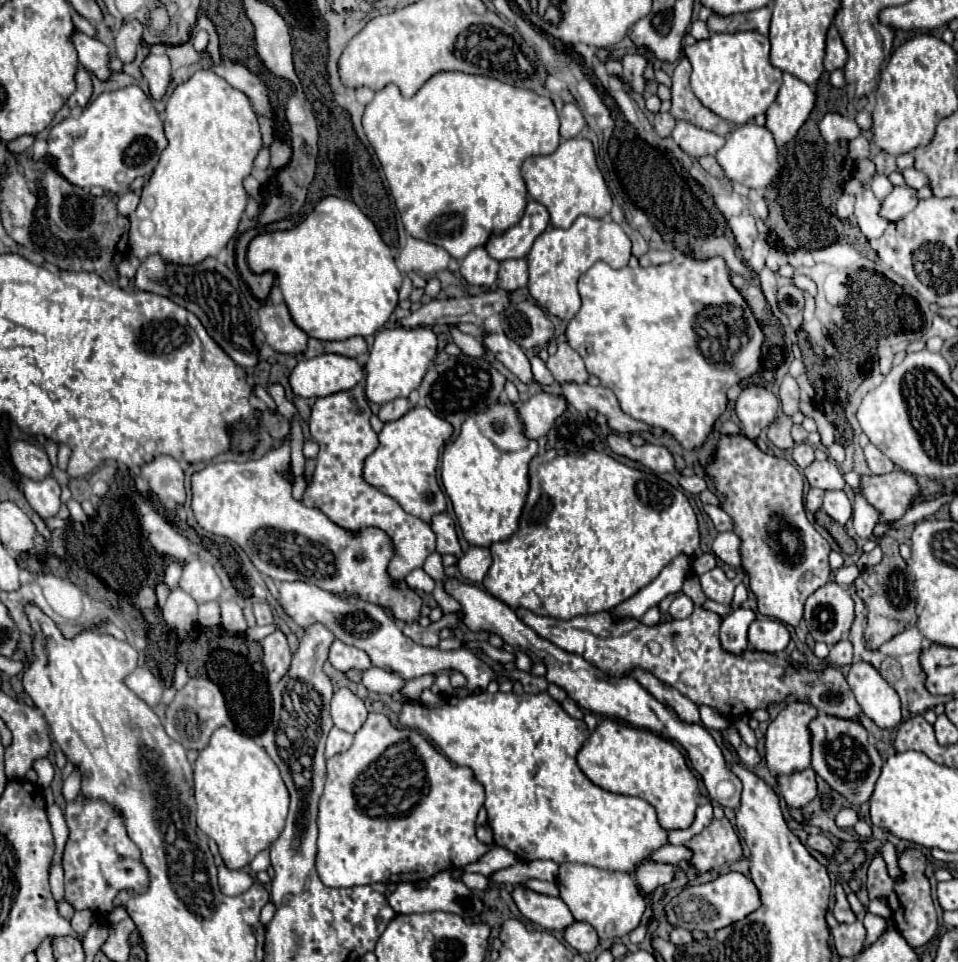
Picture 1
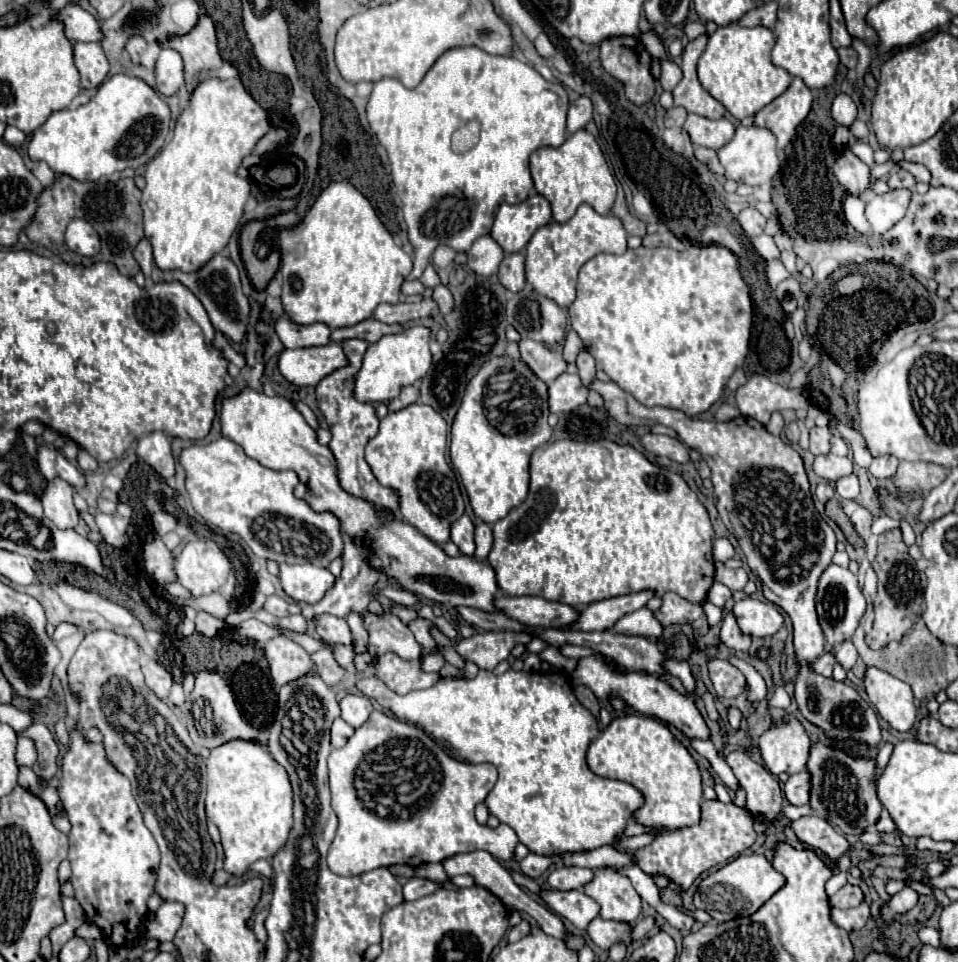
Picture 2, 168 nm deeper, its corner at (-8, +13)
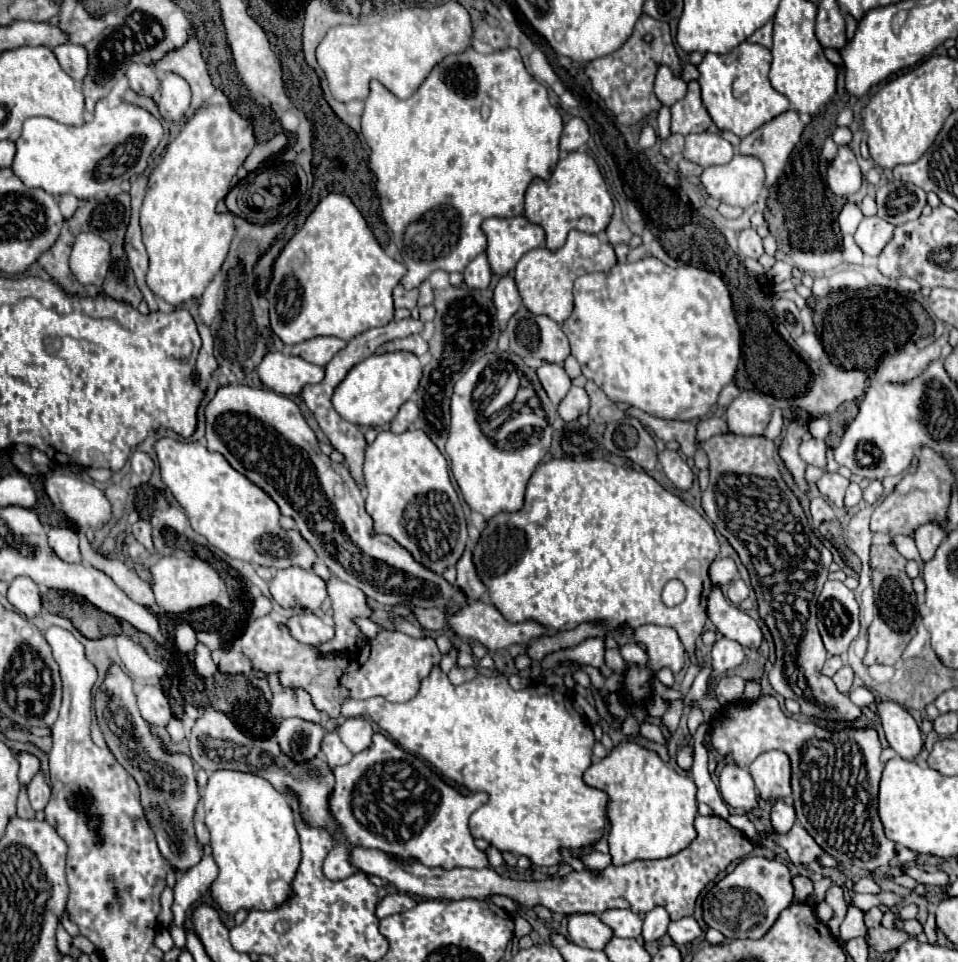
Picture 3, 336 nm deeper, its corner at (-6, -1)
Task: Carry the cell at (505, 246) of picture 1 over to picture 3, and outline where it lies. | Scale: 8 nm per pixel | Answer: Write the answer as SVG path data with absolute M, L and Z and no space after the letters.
M525 215L509 219L491 217L481 227L487 235L487 257L495 275L511 273L523 253L541 247L545 241L543 227L531 223Z

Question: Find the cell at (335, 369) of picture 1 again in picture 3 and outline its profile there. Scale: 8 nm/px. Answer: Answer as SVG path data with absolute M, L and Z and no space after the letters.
M269 353L257 367L263 385L279 395L299 395L305 385L321 383L325 377L325 367L307 363L305 359L287 353Z

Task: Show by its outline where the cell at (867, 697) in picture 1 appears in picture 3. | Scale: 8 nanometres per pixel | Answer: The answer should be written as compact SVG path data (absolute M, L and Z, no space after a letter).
M881 699L877 703L877 715L881 719L889 745L903 759L917 757L923 747L923 739L917 721L911 717L911 713L905 707L901 707L897 701Z

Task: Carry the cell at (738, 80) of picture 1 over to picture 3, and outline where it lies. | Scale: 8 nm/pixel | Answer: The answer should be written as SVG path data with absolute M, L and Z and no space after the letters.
M747 43L735 47L735 55L719 55L719 53L705 53L703 61L699 63L699 85L703 105L709 111L713 123L723 129L731 131L737 137L747 137L763 123L771 121L773 117L781 115L791 107L789 99L775 91L767 79L771 65L771 51L763 45Z

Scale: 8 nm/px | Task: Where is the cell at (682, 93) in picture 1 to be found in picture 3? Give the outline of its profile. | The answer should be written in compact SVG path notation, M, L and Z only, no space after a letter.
M687 83L687 95L671 107L671 133L703 133L713 125L711 115L701 103L699 83Z

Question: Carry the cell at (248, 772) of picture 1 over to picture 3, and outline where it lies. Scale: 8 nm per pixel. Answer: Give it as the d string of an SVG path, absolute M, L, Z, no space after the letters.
M215 771L203 789L205 825L211 833L213 859L219 865L219 875L211 885L211 895L221 911L237 913L239 909L275 909L291 895L291 879L299 867L301 849L299 835L293 823L293 811L285 793L277 791L267 779L243 771Z

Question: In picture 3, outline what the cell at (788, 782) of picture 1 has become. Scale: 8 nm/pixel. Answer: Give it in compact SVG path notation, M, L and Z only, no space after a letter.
M783 799L777 801L771 809L771 823L775 827L777 833L783 833L783 831L789 831L795 823L795 809L793 805L785 803Z

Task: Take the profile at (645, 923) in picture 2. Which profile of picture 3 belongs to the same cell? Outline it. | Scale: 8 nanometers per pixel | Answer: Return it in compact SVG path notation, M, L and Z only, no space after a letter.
M655 907L647 913L645 921L643 921L643 939L649 941L657 941L667 933L667 925L669 925L669 913L663 907Z

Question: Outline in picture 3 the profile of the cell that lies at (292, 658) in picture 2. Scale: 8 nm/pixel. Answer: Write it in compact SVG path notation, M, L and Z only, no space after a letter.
M257 671L255 677L265 679L271 687L271 713L277 719L285 719L285 717L301 717L301 719L311 719L315 723L321 721L321 713L315 709L311 695L305 689L291 689L291 687L283 687L279 683L279 673L265 673L265 671Z

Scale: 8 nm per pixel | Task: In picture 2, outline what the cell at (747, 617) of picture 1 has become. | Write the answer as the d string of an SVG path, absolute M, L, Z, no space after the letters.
M729 613L729 615L723 619L723 623L721 623L721 633L719 633L719 641L721 641L725 647L729 647L729 649L733 649L733 651L743 651L743 653L749 651L749 645L751 645L751 637L745 635L745 633L739 629L733 613Z

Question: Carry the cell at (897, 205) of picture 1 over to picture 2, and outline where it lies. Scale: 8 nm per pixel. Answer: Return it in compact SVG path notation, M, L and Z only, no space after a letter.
M909 189L887 191L885 195L869 195L865 217L871 225L871 231L877 235L883 235L885 231L889 231L905 215L909 201L911 201Z

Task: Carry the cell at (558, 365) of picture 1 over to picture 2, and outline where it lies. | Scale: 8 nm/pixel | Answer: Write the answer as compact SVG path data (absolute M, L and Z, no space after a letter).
M583 349L577 357L577 367L579 367L579 377L585 385L591 385L595 381L595 359Z

